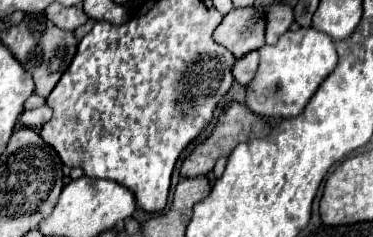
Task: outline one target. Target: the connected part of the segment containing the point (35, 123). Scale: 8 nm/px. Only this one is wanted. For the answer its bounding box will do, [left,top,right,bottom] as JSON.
[20,105,52,129]

